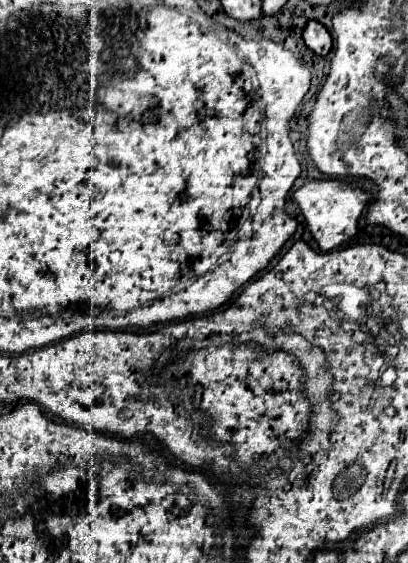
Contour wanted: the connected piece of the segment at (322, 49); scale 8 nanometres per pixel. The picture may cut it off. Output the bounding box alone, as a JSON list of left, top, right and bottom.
[303,21,333,55]

